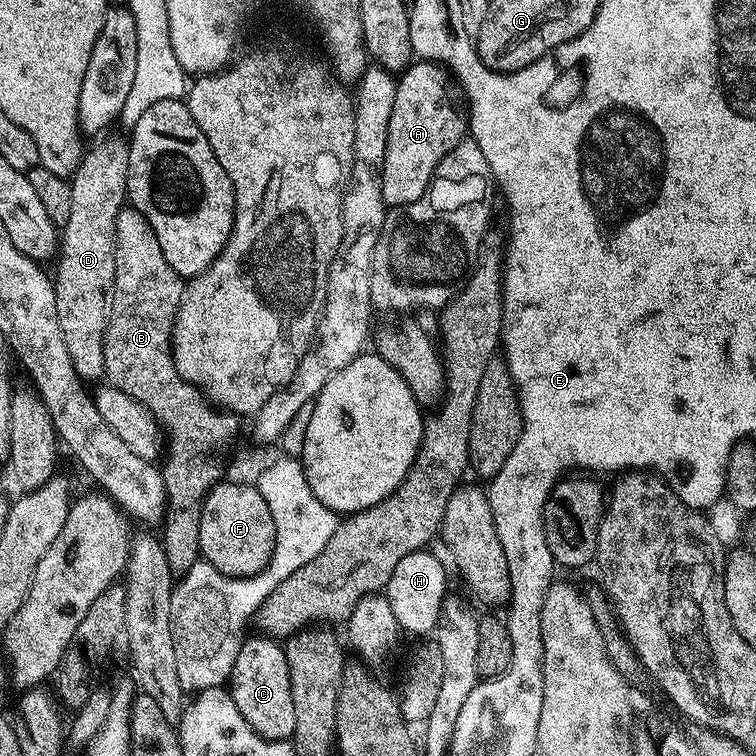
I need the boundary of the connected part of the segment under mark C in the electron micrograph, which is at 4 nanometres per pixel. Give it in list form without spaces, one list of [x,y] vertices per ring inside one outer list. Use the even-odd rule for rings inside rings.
[[[268,634],[249,635],[245,639],[244,645],[238,650],[238,658],[232,667],[232,675],[230,677],[230,691],[234,698],[234,706],[238,706],[238,710],[242,714],[242,718],[246,718],[246,722],[260,736],[265,736],[267,740],[287,740],[291,741],[294,734],[294,698],[290,694],[290,670],[286,666],[286,654],[284,653],[284,645],[279,639],[273,638]]]

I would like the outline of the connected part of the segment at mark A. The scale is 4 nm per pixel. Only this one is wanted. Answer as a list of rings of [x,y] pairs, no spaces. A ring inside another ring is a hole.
[[[413,62],[399,73],[394,94],[394,111],[390,114],[386,162],[382,170],[382,194],[385,205],[399,206],[418,202],[418,198],[426,194],[438,162],[442,162],[442,158],[446,158],[446,154],[450,154],[450,150],[454,150],[458,142],[466,139],[466,116],[461,105],[460,108],[456,105],[456,92],[458,96],[458,88],[449,69],[435,62]]]

